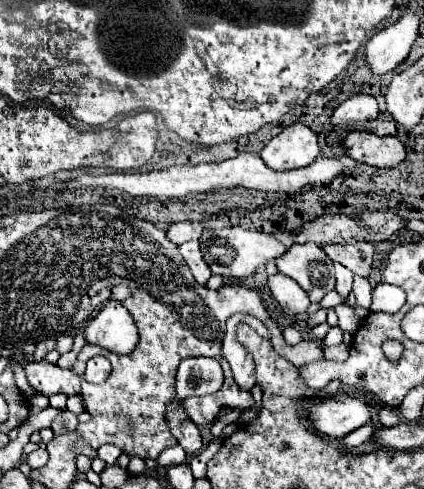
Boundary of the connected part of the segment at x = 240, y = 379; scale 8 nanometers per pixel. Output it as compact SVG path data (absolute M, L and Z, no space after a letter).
M234 313L226 323L226 333L224 333L221 347L222 357L230 363L236 383L244 389L252 389L256 383L252 355L248 355L248 351L244 351L244 347L240 347L238 341L235 342L236 325L239 323L248 323L264 339L270 339L270 331L260 319L246 313Z

